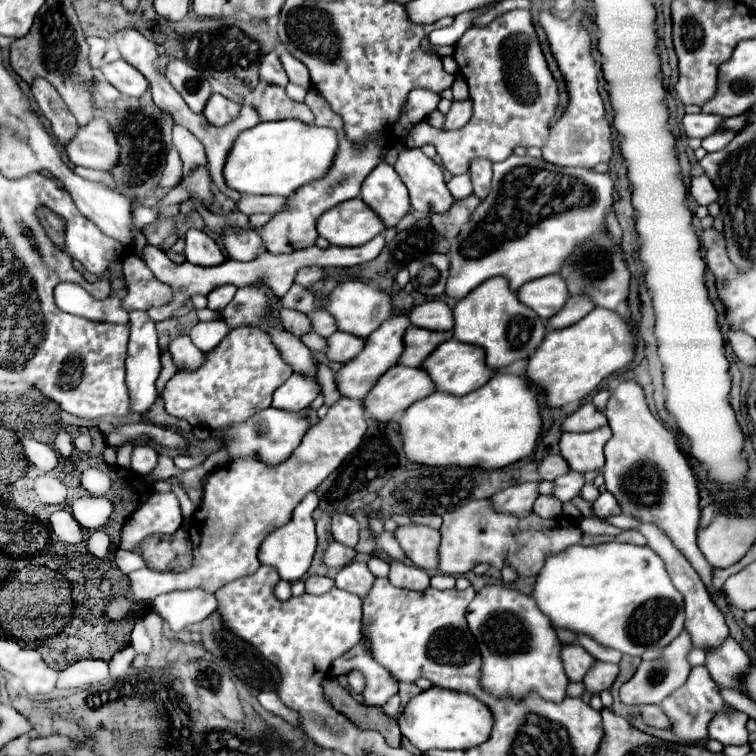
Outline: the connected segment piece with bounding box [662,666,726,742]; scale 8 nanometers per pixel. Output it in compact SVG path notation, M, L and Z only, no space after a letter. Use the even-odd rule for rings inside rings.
M696 666L690 670L688 680L672 692L668 698L662 702L662 710L668 714L668 718L674 724L676 736L680 736L684 742L696 742L696 740L706 740L708 738L708 722L716 716L718 710L722 710L726 704L718 694L716 682L710 678L708 670L704 666Z

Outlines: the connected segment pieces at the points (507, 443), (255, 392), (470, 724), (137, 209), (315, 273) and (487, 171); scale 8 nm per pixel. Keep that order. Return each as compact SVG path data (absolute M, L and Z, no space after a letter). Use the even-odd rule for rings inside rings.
M496 372L492 380L488 380L482 388L466 394L452 396L444 392L434 392L424 400L414 402L400 418L402 448L410 462L424 466L464 466L464 468L482 468L494 470L504 468L520 458L526 458L534 452L536 440L540 436L542 420L540 420L540 404L538 392L526 384L524 378L512 376L508 372Z
M236 328L216 348L206 352L204 364L198 370L178 370L162 390L162 398L168 414L178 414L190 424L214 424L214 428L222 428L268 408L272 392L290 376L292 368L284 364L268 336L258 328Z
M434 686L426 692L420 692L406 704L404 712L398 718L398 724L402 736L408 738L420 752L432 748L466 750L488 740L492 730L492 714L474 696Z
M134 206L134 210L132 210L132 222L138 230L142 230L146 224L152 224L156 218L158 218L158 208Z
M302 268L296 278L294 278L294 284L300 284L304 288L310 288L314 282L318 282L322 278L322 268Z
M474 160L468 170L472 184L474 184L474 196L484 200L490 192L490 180L492 180L492 162L488 160Z

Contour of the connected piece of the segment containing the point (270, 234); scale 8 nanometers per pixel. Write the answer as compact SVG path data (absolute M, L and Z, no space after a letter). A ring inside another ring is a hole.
M312 88L304 102L312 108L312 112L316 116L316 120L314 120L316 126L326 126L326 128L336 130L338 150L336 150L332 168L326 172L326 176L320 178L320 180L314 180L310 184L304 184L294 194L290 194L288 196L288 208L276 212L272 216L272 220L260 230L264 244L272 244L272 254L288 254L288 252L294 252L294 250L300 250L300 248L314 246L316 238L318 238L318 232L316 232L318 216L322 212L326 212L328 208L340 204L342 200L360 196L360 186L362 186L364 178L376 168L376 164L380 164L384 160L384 154L386 154L386 142L384 140L372 140L366 146L356 146L356 144L348 142L346 136L344 136L344 126L342 126L340 116L334 114L332 108L328 108L328 102L318 94L318 90ZM336 196L340 196L340 202L336 202Z

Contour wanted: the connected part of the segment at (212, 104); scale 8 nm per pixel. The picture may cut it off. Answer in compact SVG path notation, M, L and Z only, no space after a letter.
M212 94L208 106L204 108L202 114L210 120L210 124L222 126L222 124L226 124L228 120L234 120L236 114L238 114L238 110L240 110L240 104L228 100L228 98L220 96L220 94Z

